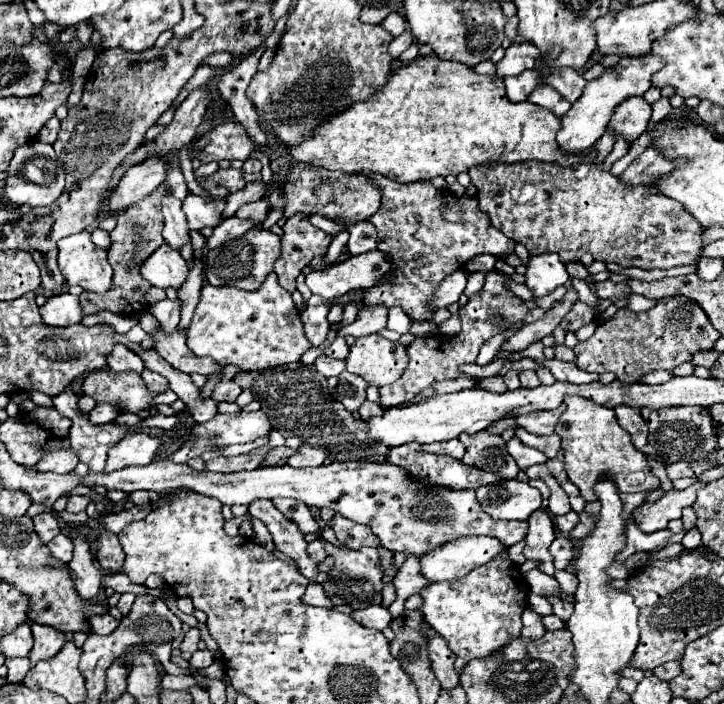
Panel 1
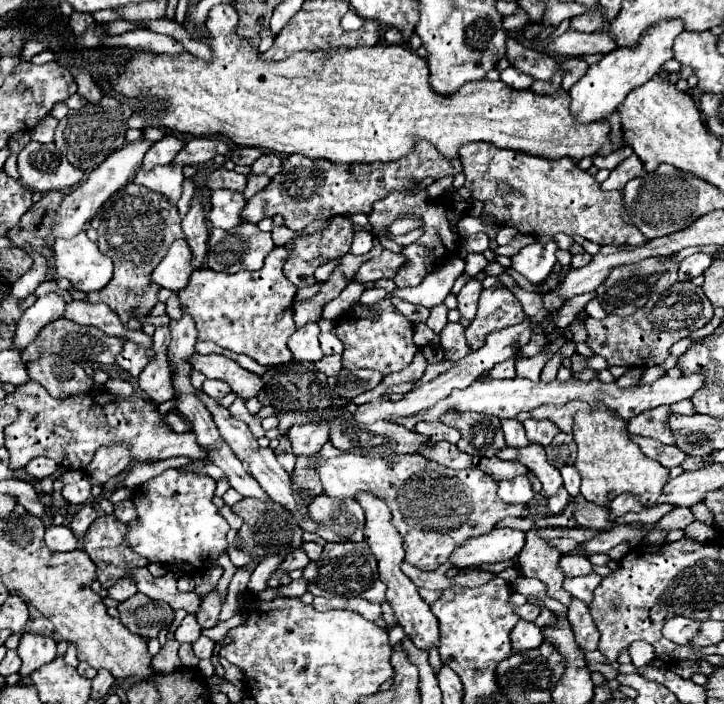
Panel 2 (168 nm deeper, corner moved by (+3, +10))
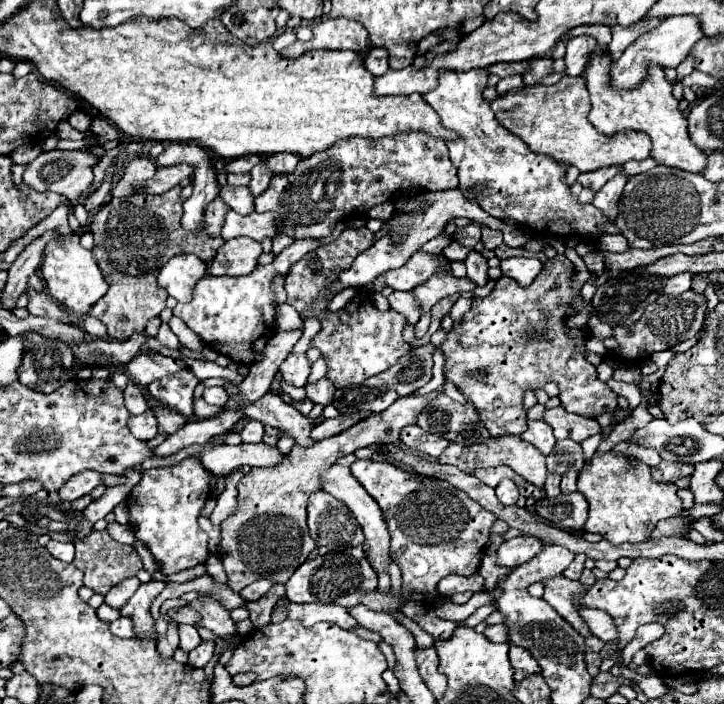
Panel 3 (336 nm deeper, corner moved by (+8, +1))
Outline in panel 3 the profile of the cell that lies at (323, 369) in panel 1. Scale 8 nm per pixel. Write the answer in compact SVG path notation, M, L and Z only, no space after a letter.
M322 377L320 383L314 383L314 385L306 385L306 393L308 393L308 399L314 403L314 405L320 405L320 407L326 407L334 401L334 383L330 383L330 379Z

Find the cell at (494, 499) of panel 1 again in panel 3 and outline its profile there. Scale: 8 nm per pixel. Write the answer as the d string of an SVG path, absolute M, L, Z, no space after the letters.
M504 479L498 487L496 487L496 497L502 505L516 505L518 501L518 487L514 481Z

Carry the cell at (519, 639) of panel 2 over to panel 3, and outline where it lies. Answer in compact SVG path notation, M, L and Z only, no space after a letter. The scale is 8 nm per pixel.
M510 647L510 663L514 667L514 681L520 683L530 675L540 675L538 663L522 647Z

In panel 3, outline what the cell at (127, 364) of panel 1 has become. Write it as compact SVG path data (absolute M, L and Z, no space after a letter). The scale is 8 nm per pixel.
M140 353L126 365L128 377L142 387L146 387L152 381L162 379L166 375L174 375L182 369L186 369L182 359L166 357L166 355L160 355L160 353Z

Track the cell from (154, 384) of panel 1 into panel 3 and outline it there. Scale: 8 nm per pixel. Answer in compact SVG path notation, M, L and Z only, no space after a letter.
M148 409L146 413L142 413L138 416L131 415L128 419L128 429L132 435L136 435L136 439L140 441L150 441L156 437L156 417L152 413L152 409Z

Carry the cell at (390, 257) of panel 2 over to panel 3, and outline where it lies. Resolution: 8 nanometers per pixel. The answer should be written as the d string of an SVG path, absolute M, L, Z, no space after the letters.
M418 251L412 259L398 269L384 273L388 285L396 291L410 291L416 285L428 281L436 273L450 273L452 261L444 257L444 253L426 253Z

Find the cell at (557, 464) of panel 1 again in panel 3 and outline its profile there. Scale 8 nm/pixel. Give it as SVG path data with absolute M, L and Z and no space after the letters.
M558 441L552 453L546 457L546 463L548 463L548 471L560 473L560 475L568 469L580 471L580 467L584 465L582 447L576 441Z

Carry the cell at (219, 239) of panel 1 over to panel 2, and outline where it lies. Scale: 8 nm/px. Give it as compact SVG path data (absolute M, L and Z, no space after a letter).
M417 146L413 154L401 158L401 162L389 164L373 164L373 166L337 166L331 162L311 160L301 154L293 154L283 160L283 170L271 184L257 192L251 200L247 200L245 208L241 210L241 218L247 222L259 222L263 218L273 218L281 214L285 218L285 226L291 230L303 230L313 220L327 220L329 216L345 216L345 214L369 214L373 202L389 194L389 190L397 190L397 186L405 186L405 182L419 182L427 176L443 178L455 176L461 172L459 160L447 160L437 154L431 146Z

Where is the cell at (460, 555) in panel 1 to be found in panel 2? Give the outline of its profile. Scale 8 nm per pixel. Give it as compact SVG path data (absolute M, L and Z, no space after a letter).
M495 528L487 534L469 538L461 542L449 562L453 568L461 570L473 564L493 564L515 558L525 544L525 532L513 528Z

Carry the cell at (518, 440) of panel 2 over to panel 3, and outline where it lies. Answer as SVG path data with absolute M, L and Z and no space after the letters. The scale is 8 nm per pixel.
M556 255L544 263L542 273L530 287L520 287L516 281L502 275L490 295L472 301L472 309L464 315L462 323L454 327L440 345L440 351L446 359L444 377L452 381L466 401L476 407L480 421L492 437L520 435L528 421L522 405L524 393L542 389L548 381L558 383L561 405L569 413L598 417L618 409L618 395L598 379L596 367L586 359L586 341L590 339L588 321L594 309L582 299L580 293L572 289L574 273L574 265L564 255Z

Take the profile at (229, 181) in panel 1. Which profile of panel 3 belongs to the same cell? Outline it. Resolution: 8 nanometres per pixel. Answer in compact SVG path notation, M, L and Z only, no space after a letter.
M224 185L220 191L220 197L224 199L224 203L234 209L240 215L250 215L254 213L254 197L250 193L248 187L232 187L232 185Z

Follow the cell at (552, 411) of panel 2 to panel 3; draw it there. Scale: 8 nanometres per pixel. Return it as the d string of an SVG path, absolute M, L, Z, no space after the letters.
M564 407L548 409L544 415L544 421L554 429L556 439L574 439L578 443L602 431L596 419L568 413Z

